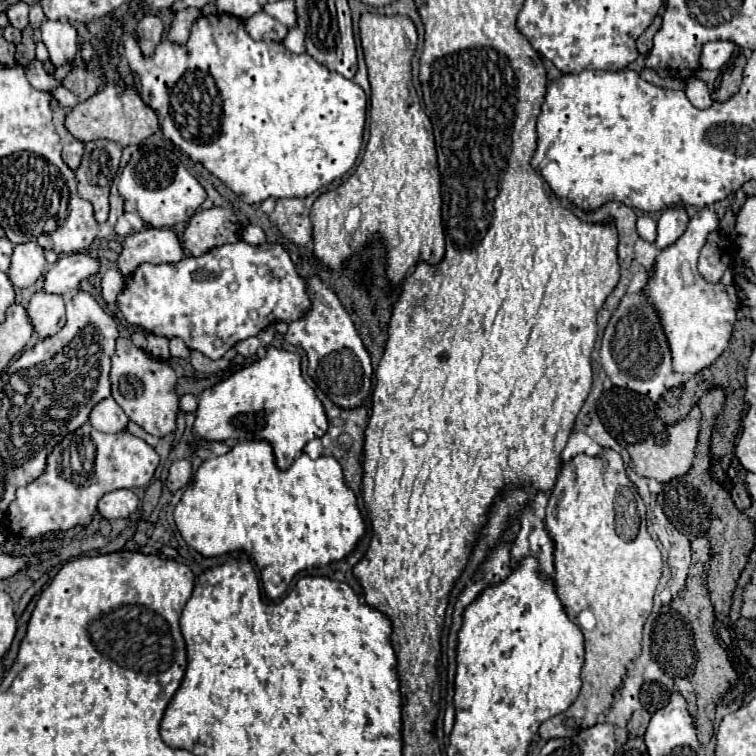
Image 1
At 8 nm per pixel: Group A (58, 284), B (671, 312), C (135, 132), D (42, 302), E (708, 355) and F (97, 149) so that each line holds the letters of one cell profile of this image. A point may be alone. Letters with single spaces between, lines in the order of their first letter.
A
B E
C
D
F

